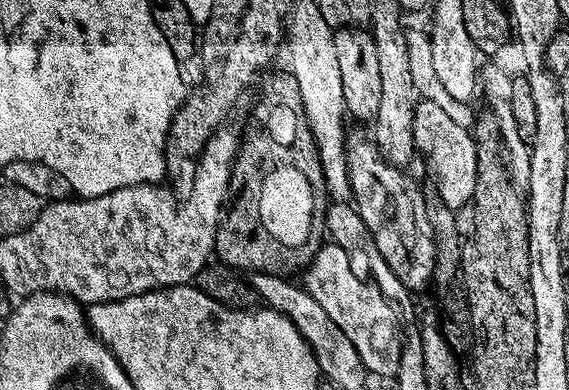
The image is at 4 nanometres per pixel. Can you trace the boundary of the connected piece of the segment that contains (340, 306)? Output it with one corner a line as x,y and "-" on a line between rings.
332,242
324,243
302,273
301,284
317,302
317,306
321,306
321,310
325,310
325,314
329,314
329,318
341,326
345,338
357,346
357,354
364,369
368,373
383,372
393,364
391,343
395,340
397,312
371,282
353,272
351,265
341,246

